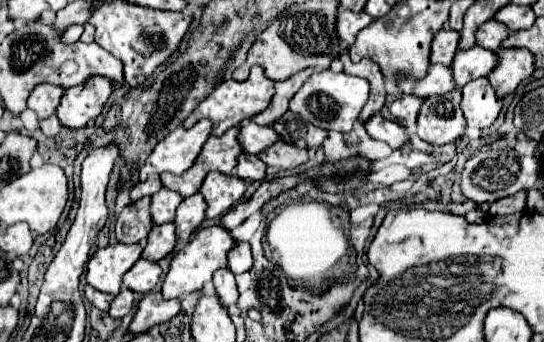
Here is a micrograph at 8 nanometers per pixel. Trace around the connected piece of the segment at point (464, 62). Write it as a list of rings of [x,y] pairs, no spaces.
[[[469,48],[469,50],[459,50],[455,54],[455,60],[451,64],[453,68],[453,78],[459,86],[465,86],[467,82],[489,76],[493,68],[497,66],[497,54],[489,52],[487,48]]]

